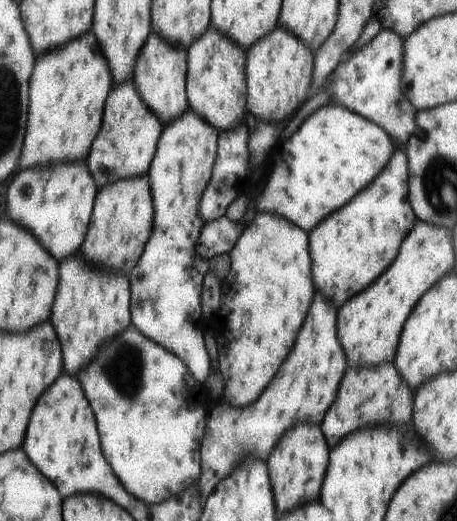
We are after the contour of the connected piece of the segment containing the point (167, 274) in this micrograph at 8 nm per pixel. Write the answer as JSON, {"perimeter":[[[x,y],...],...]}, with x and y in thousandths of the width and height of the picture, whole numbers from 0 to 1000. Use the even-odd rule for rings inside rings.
{"perimeter":[[[422,209],[400,213],[357,242],[339,305],[324,324],[339,401],[330,455],[282,526],[289,622],[330,647],[330,655],[383,678],[435,735],[453,727],[462,704],[446,653],[449,616],[457,608],[440,585],[444,537],[460,512],[453,495],[427,486],[427,463],[449,432],[435,417],[435,388],[462,347],[477,257],[475,248]]]}

